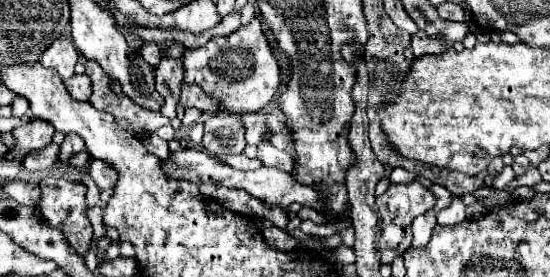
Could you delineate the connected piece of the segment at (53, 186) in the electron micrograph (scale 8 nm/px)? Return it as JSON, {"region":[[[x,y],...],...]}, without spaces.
{"region":[[[47,177],[39,185],[41,185],[41,201],[37,205],[39,215],[43,217],[45,223],[49,223],[51,227],[59,229],[65,235],[67,243],[73,247],[73,251],[77,255],[85,257],[89,253],[91,237],[93,237],[93,227],[91,227],[87,213],[85,213],[87,187],[83,183],[71,183],[71,181],[57,179],[57,177]]]}

